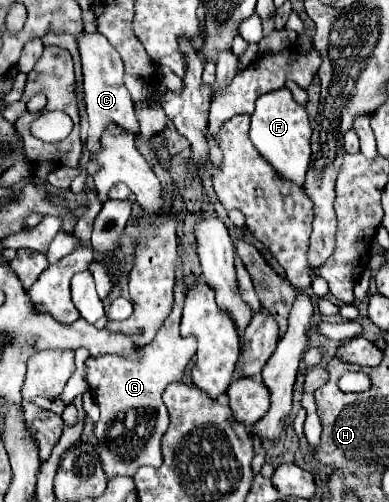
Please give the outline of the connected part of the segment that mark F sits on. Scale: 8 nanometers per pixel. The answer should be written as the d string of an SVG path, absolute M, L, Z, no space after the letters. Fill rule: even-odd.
M287 88L263 94L257 98L257 108L251 116L251 130L249 138L257 152L265 156L265 160L273 166L277 176L283 176L283 180L289 180L297 184L299 188L305 182L305 172L309 168L311 160L311 148L309 148L309 138L311 138L311 126L309 126L309 116L305 108L301 108L291 92Z

